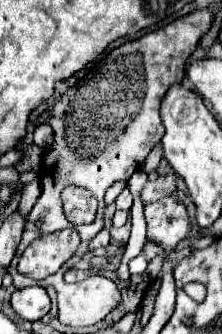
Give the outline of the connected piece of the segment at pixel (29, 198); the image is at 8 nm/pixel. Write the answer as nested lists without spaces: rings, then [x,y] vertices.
[[[32,180],[32,182],[28,182],[28,184],[24,186],[24,190],[22,190],[22,200],[20,200],[20,206],[18,206],[18,212],[20,212],[24,218],[30,214],[32,206],[36,204],[36,200],[38,200],[40,194],[42,194],[40,180]]]

